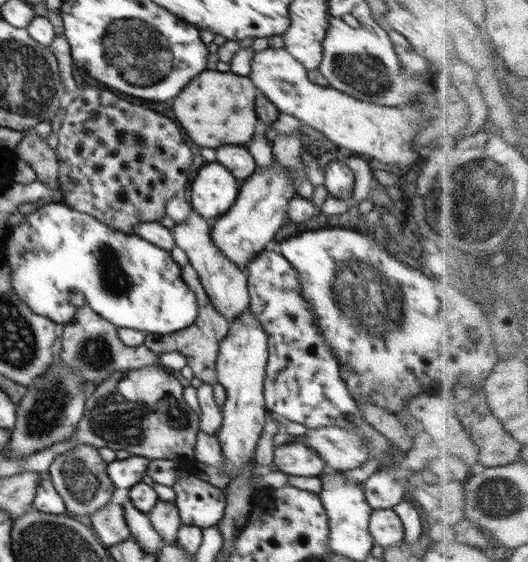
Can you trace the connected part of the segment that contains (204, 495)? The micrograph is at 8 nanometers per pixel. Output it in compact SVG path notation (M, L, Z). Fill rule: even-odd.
M185 473L171 486L175 490L175 505L181 518L182 525L193 524L201 529L214 526L224 518L226 491L202 481L193 474Z

